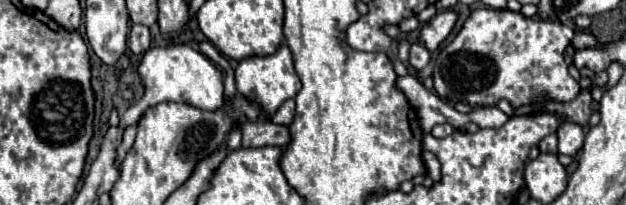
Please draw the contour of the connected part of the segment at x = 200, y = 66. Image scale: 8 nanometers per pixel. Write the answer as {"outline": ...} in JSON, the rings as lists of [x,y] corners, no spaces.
{"outline":[[[169,43],[149,49],[141,59],[139,75],[145,85],[145,95],[121,115],[119,129],[135,125],[147,107],[161,101],[191,101],[191,105],[199,109],[219,109],[223,105],[223,79],[219,69],[187,43]]]}

